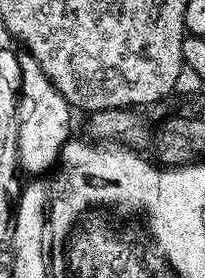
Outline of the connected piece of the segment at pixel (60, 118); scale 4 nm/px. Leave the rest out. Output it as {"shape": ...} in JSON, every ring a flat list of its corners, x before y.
{"shape":[[25,52,19,53,20,76,22,77,22,93,18,96,18,115,20,116,20,160,19,167,26,170,30,176,42,176,47,173,62,157,62,147,71,141,70,134,70,114,72,107,64,100,64,96,48,80,44,68,40,68,38,61]]}

